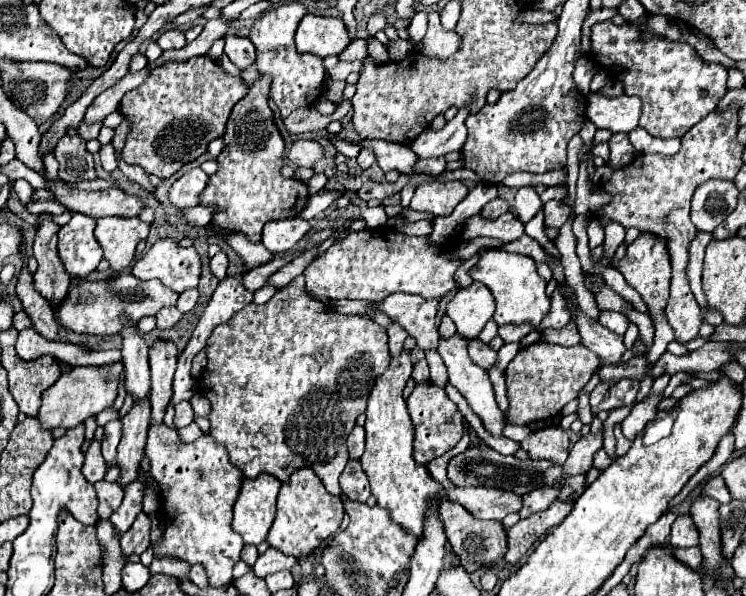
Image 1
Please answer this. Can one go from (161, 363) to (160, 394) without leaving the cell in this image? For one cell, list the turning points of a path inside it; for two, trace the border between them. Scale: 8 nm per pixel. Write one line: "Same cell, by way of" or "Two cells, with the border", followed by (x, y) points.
Same cell, by way of (158, 379)

